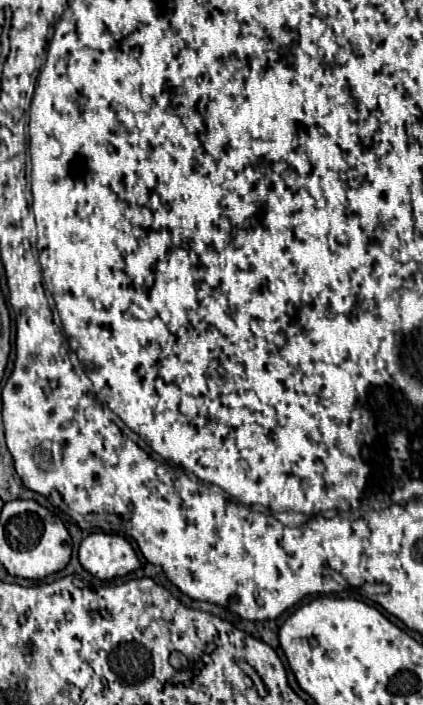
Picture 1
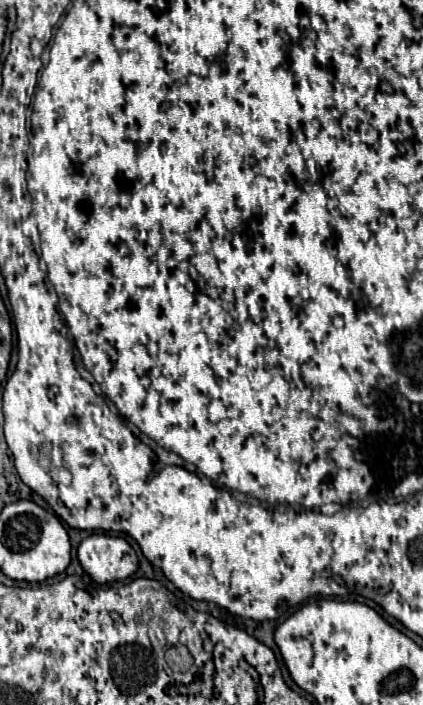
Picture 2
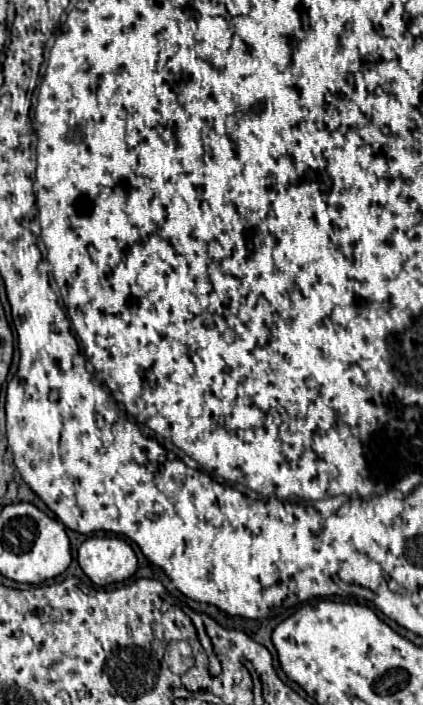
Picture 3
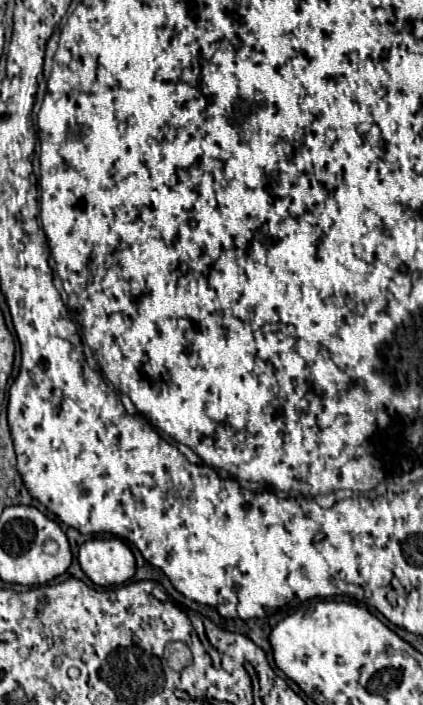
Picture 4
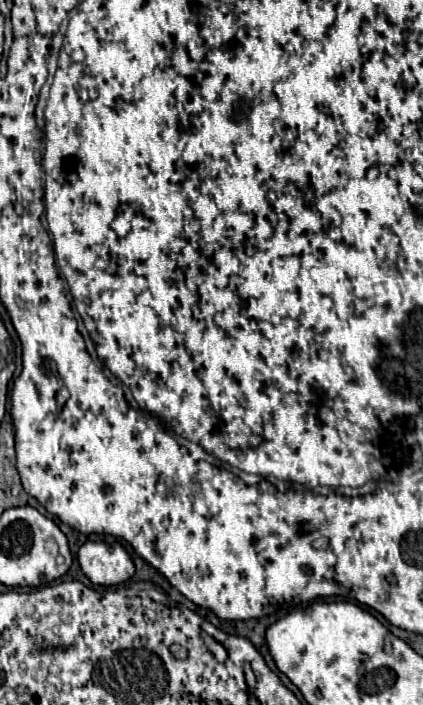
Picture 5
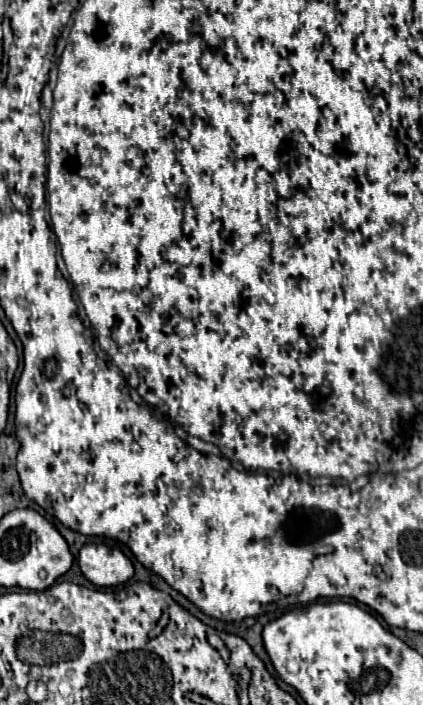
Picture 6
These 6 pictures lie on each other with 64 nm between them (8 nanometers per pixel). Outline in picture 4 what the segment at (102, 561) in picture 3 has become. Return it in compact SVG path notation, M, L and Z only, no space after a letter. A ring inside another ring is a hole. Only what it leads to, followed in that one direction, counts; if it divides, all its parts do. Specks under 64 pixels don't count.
M120 538L86 540L80 546L78 562L84 574L98 586L122 584L136 572L134 554Z

